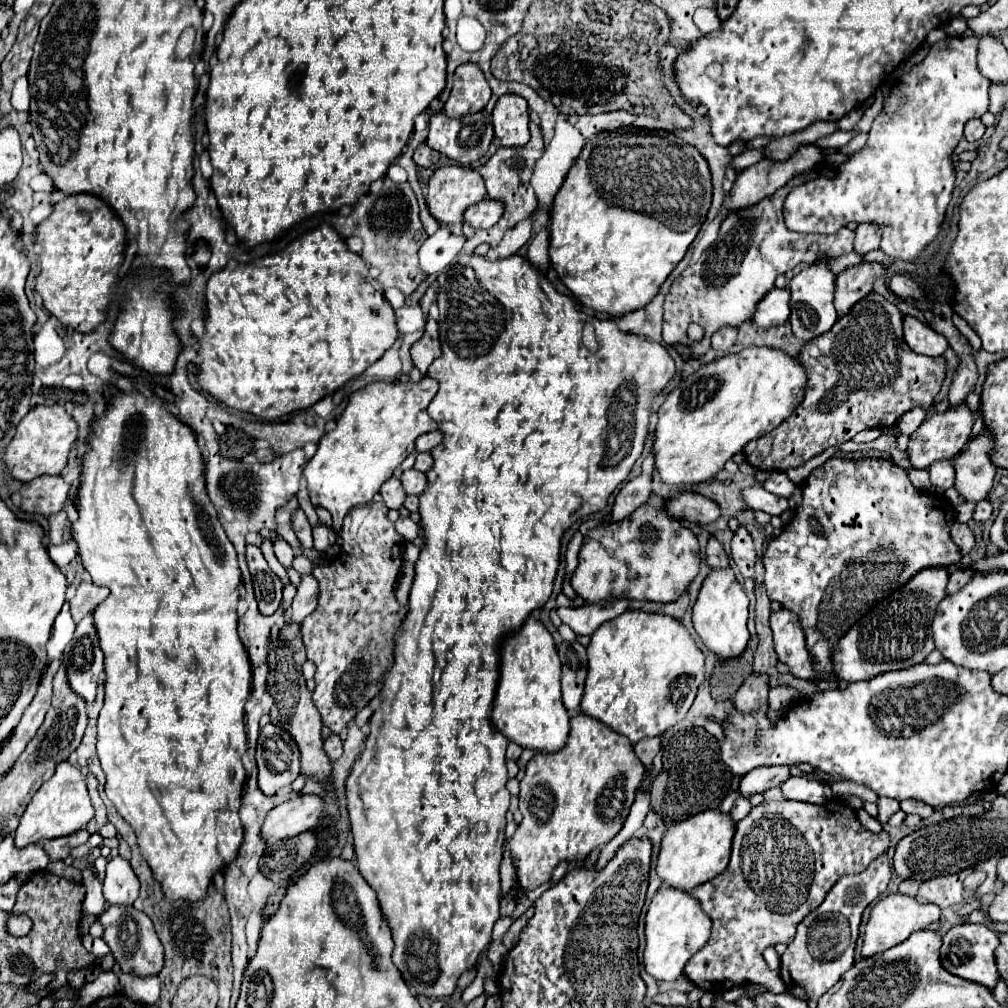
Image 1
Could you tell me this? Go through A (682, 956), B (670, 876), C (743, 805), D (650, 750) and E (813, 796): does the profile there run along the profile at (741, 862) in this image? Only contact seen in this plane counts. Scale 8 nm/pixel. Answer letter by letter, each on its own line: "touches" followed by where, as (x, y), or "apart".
A: touches (710, 929)
B: touches (726, 865)
C: touches (745, 816)
D: apart
E: touches (809, 802)

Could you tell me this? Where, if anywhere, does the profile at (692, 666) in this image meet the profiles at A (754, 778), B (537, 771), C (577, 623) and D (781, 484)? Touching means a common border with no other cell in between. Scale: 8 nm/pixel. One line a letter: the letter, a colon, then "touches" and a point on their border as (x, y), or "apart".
A: apart
B: touches (608, 726)
C: touches (608, 621)
D: apart

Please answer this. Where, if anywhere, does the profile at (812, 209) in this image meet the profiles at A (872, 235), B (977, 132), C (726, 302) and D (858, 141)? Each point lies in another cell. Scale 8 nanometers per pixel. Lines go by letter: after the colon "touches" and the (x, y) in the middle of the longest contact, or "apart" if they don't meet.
A: touches (879, 229)
B: touches (966, 123)
C: touches (783, 216)
D: touches (862, 147)

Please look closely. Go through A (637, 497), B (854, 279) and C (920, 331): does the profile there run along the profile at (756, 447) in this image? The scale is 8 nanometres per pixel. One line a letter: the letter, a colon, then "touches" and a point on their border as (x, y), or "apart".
A: apart
B: touches (854, 304)
C: touches (910, 347)

